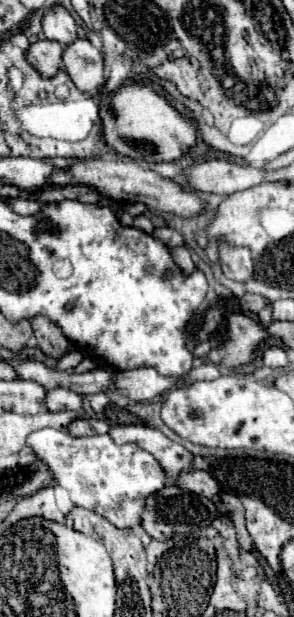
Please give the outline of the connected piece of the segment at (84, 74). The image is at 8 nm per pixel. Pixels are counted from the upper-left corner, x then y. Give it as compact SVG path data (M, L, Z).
M76 38L64 48L62 64L70 74L72 82L92 96L102 96L104 90L104 62L96 46L86 38Z

